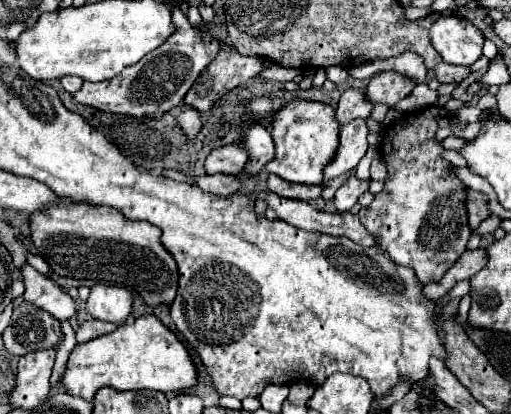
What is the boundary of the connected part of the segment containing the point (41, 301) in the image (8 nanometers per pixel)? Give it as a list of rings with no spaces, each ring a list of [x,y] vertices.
[[[28,263],[22,265],[20,273],[22,273],[24,285],[26,285],[26,293],[24,293],[26,301],[48,311],[58,321],[68,321],[78,313],[76,301],[66,291],[62,291],[54,279],[38,273]]]

